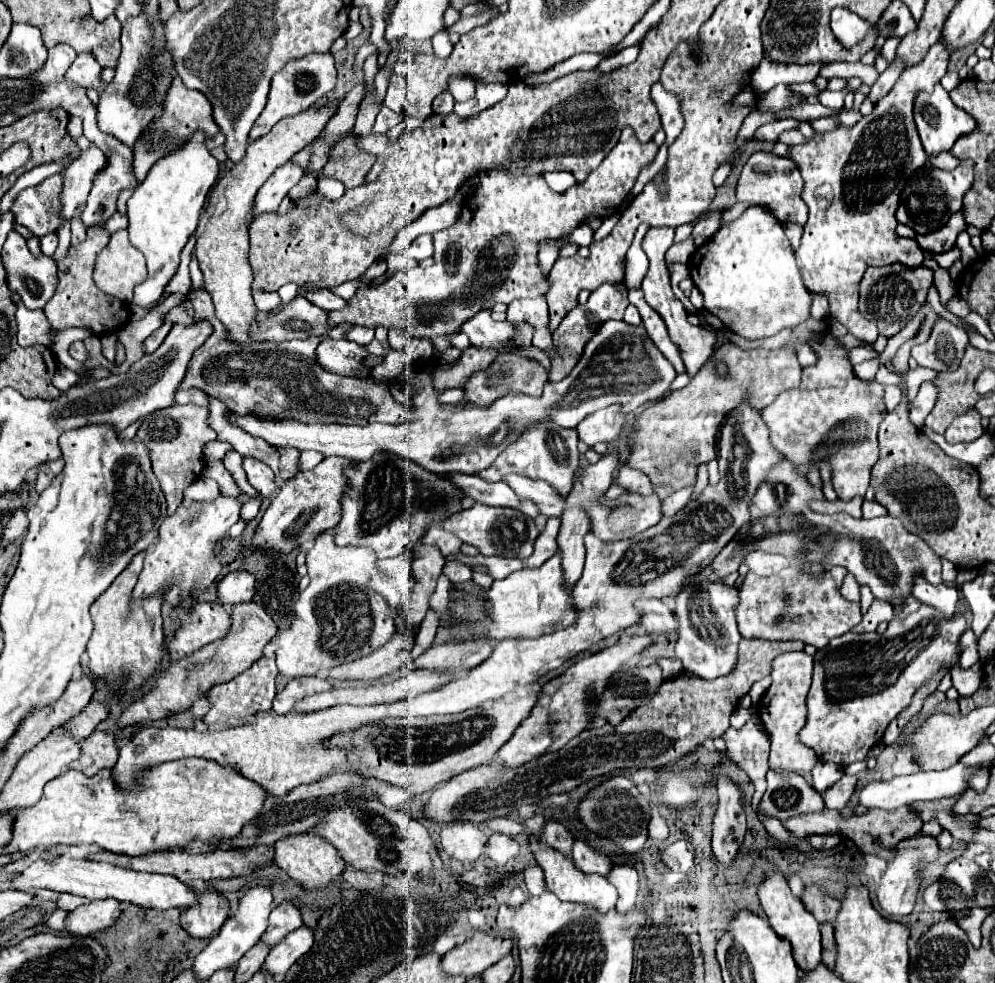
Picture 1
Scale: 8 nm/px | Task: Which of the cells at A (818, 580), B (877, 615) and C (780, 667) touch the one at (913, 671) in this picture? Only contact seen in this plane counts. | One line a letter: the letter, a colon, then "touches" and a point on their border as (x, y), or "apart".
A: touches (835, 637)
B: touches (863, 632)
C: touches (806, 715)

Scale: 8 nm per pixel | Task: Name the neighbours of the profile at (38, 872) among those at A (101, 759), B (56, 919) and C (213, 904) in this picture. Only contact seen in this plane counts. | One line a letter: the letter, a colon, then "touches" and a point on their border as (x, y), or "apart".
A: apart
B: apart
C: touches (193, 902)

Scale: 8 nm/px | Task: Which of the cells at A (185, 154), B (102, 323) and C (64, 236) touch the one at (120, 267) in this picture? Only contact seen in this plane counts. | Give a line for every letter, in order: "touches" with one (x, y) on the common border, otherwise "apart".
A: touches (142, 256)
B: touches (93, 270)
C: apart

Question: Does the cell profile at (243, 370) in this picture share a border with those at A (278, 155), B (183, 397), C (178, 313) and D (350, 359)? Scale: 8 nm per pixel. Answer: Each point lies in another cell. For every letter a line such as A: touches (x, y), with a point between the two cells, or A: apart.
A: touches (221, 321)
B: touches (197, 389)
C: touches (193, 307)
D: touches (328, 369)

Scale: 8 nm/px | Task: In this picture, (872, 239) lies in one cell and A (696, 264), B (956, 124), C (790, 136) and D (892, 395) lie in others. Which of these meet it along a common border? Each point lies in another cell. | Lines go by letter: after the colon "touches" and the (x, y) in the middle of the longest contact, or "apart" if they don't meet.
A: touches (801, 275)
B: touches (914, 119)
C: touches (798, 143)
D: apart

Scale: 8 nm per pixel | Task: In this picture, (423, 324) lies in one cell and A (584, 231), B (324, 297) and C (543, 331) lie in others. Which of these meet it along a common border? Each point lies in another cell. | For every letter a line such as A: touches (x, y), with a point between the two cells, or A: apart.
A: touches (548, 238)
B: touches (338, 309)
C: touches (525, 297)

